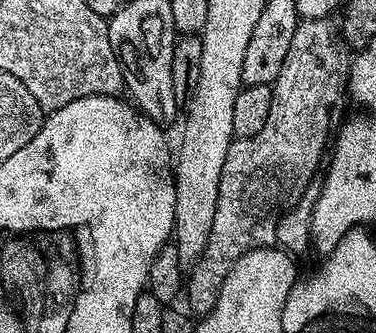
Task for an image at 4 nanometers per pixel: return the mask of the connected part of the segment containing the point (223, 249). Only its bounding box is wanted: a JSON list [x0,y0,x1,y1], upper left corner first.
[188,16,352,315]

